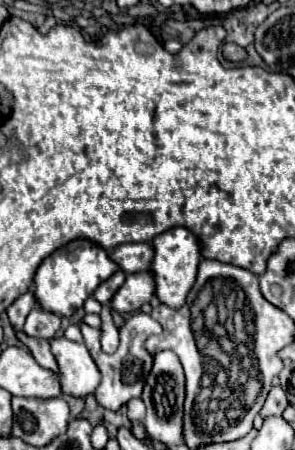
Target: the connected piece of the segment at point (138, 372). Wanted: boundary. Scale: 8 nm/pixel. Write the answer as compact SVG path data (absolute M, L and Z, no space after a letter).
M136 313L132 317L132 327L134 327L134 335L124 335L124 343L120 343L120 349L114 353L114 355L106 355L100 347L100 329L92 329L90 325L86 323L80 323L80 331L84 335L84 343L94 359L94 363L98 365L98 371L102 375L100 379L100 385L98 389L94 391L96 395L96 401L98 405L106 407L106 409L112 409L112 411L118 411L122 405L126 405L132 397L140 397L142 393L142 387L144 387L144 381L150 373L150 367L152 367L152 355L144 349L144 341L150 337L150 335L158 335L162 333L162 327L158 321L154 321L150 315L146 313Z

